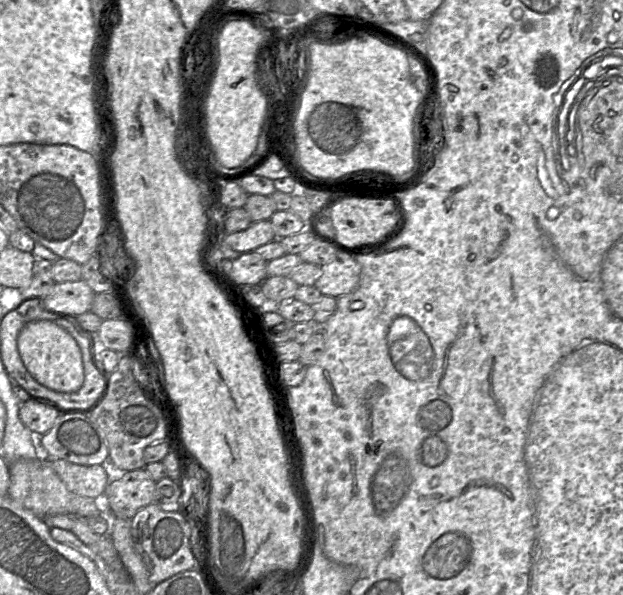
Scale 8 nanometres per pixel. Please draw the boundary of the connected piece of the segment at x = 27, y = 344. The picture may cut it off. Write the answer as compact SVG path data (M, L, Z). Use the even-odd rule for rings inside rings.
M53 320L27 323L17 337L21 359L29 373L45 387L58 392L75 392L84 382L82 352L75 339Z

